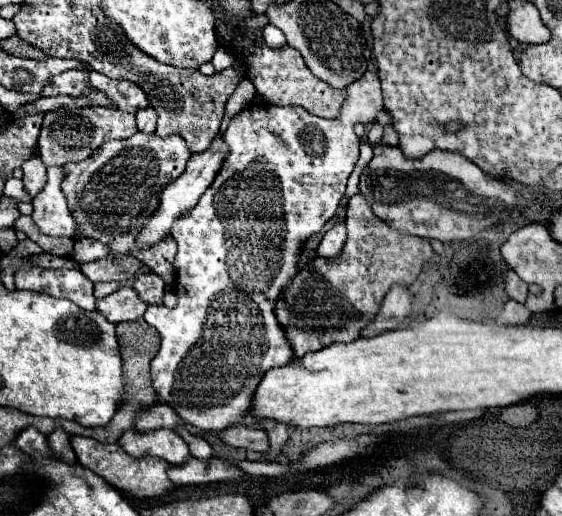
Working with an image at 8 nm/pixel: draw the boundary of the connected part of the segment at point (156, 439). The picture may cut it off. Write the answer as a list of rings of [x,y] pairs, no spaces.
[[[127,430],[127,434],[119,438],[119,446],[133,458],[155,456],[171,466],[181,466],[191,458],[189,446],[175,430],[153,430],[147,434]]]

